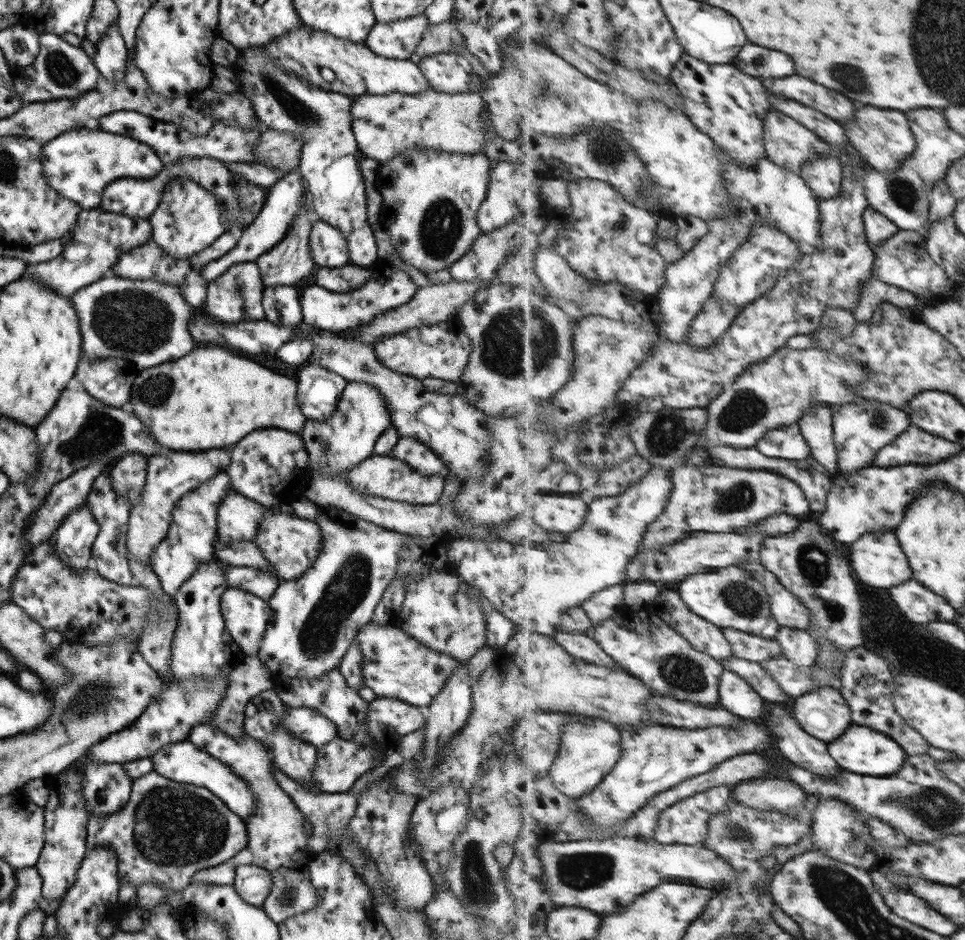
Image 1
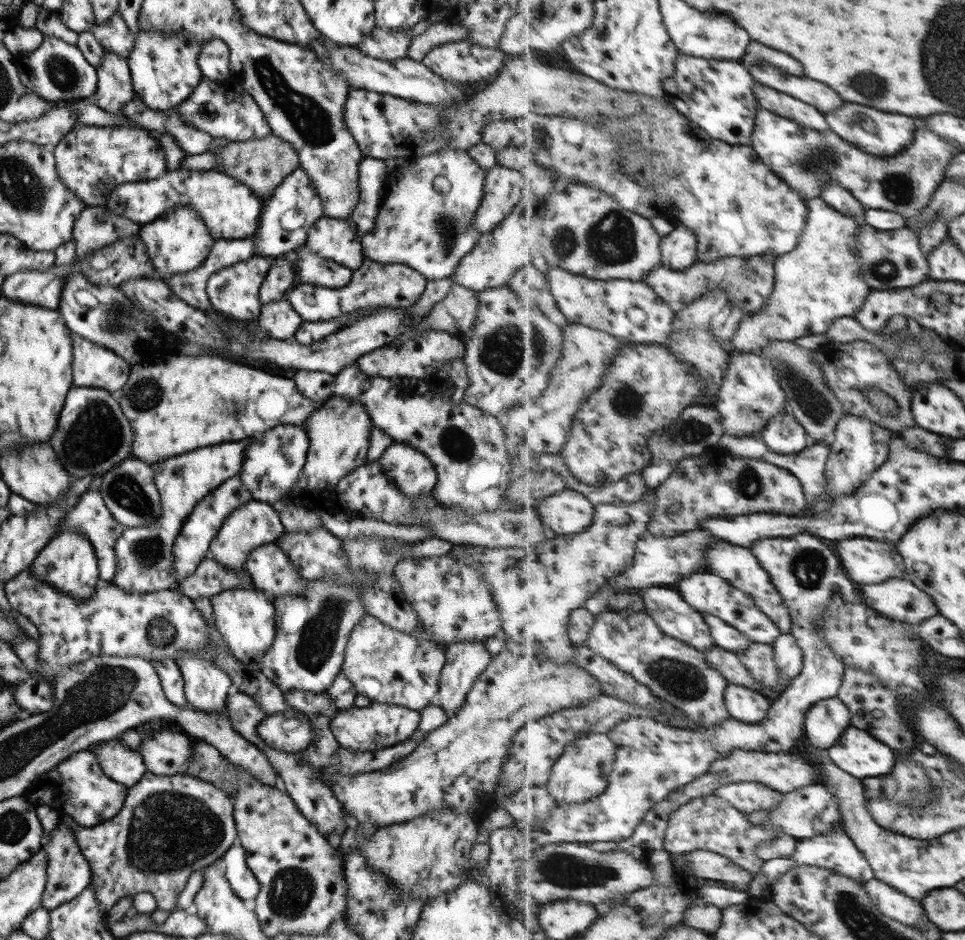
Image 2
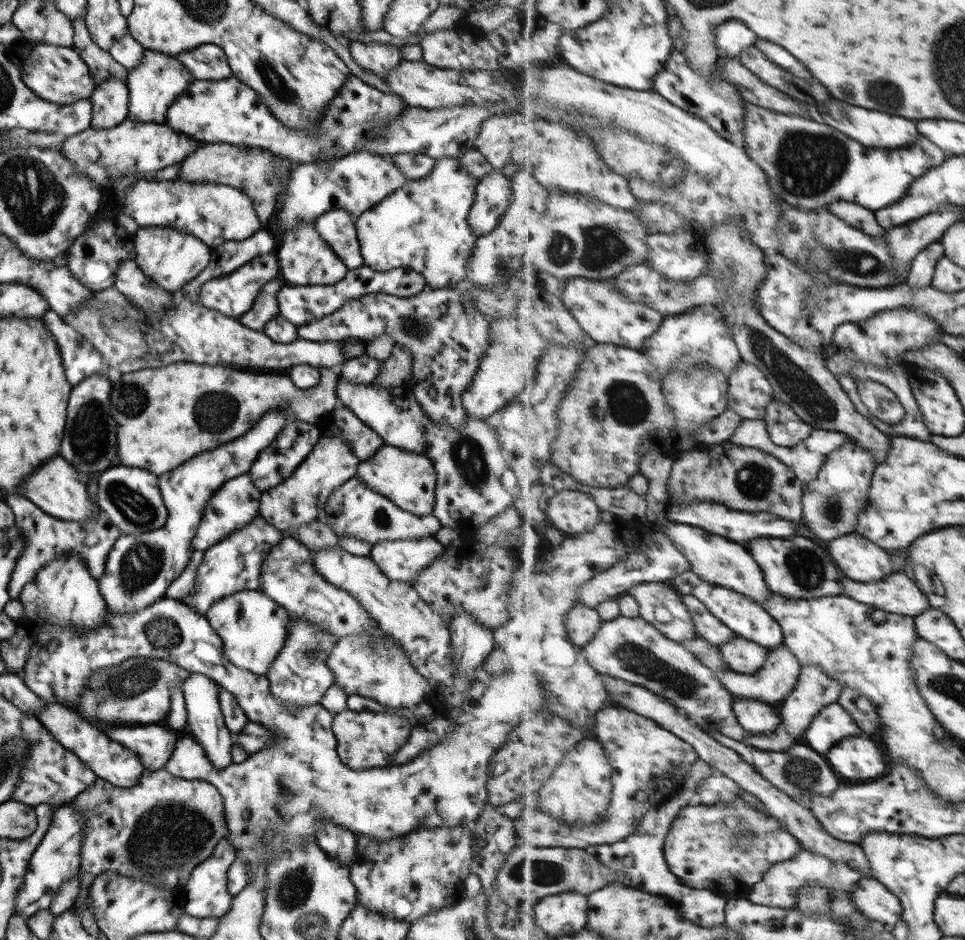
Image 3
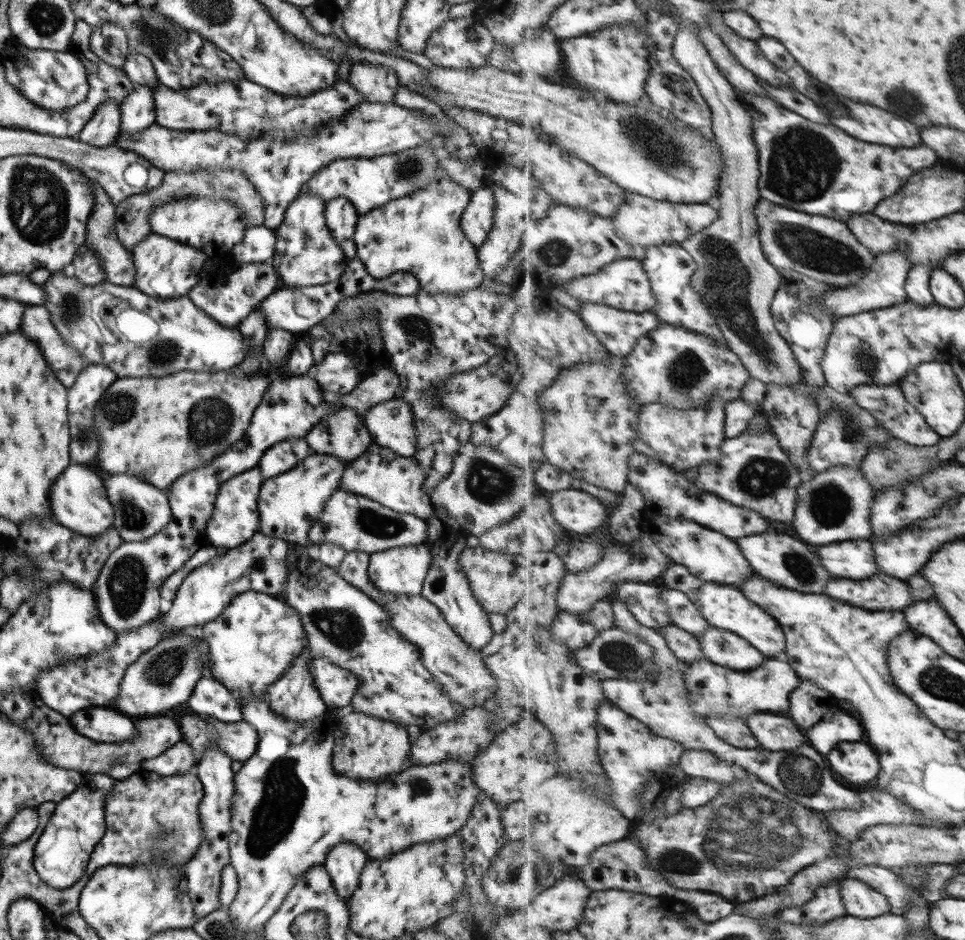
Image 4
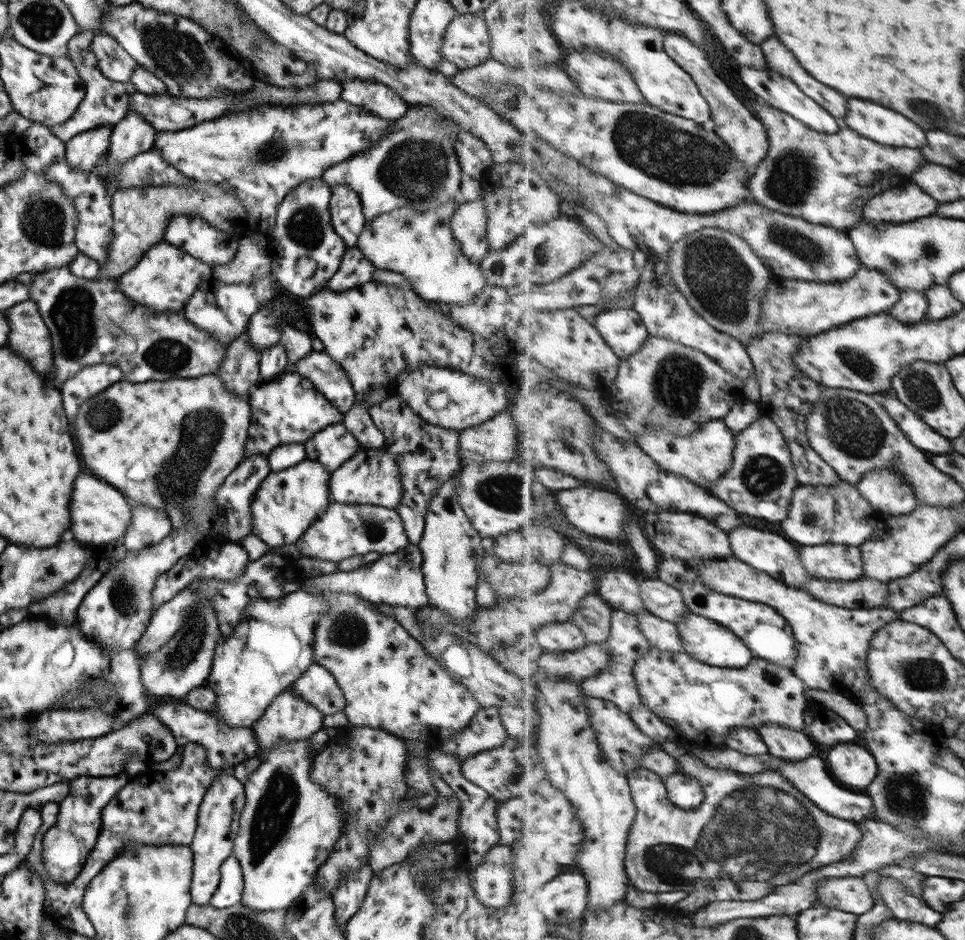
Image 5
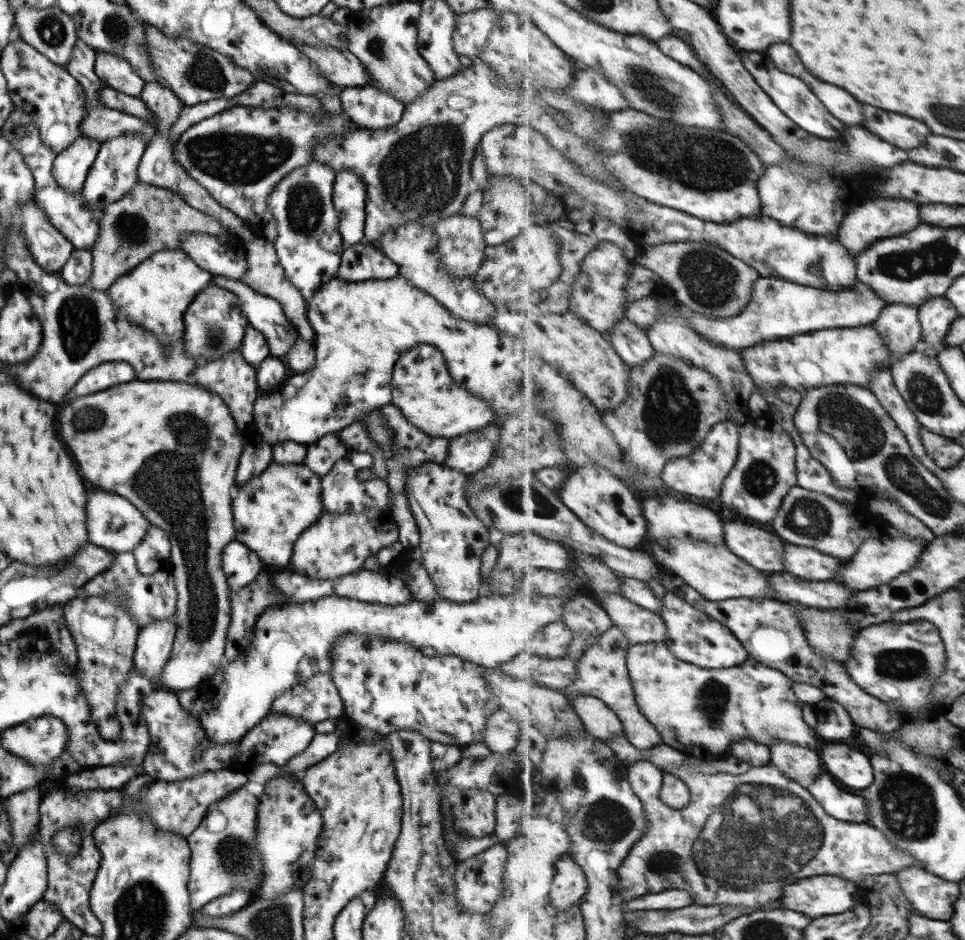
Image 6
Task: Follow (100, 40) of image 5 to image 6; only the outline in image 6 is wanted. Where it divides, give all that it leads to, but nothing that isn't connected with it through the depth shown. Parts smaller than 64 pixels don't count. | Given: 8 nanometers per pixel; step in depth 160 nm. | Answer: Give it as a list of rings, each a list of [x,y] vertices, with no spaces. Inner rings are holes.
[[[97,51],[95,55],[94,73],[104,86],[127,96],[138,97],[145,83],[132,71],[124,58],[104,51]]]

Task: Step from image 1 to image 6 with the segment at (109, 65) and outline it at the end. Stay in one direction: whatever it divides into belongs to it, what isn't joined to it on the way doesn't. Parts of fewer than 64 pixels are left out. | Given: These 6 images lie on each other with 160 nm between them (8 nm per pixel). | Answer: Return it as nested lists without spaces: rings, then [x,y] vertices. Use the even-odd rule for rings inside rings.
[[[80,137],[67,146],[65,151],[57,153],[51,168],[55,184],[63,191],[80,192],[99,148],[100,142],[97,140]]]

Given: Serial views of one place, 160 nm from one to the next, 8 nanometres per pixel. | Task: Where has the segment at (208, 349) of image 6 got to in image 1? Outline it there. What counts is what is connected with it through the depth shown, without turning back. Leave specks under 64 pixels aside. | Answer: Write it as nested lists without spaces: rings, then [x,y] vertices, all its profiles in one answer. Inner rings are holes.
[[[243,262],[229,266],[218,278],[206,283],[203,312],[217,322],[229,322],[229,324],[263,320],[264,312],[260,303],[263,289],[259,270],[254,262]]]

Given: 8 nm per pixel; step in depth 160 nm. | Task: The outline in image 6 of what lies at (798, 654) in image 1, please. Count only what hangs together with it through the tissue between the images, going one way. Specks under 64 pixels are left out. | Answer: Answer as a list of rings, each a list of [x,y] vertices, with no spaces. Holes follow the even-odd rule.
[[[646,643],[641,645],[630,645],[628,653],[626,654],[626,661],[632,687],[634,688],[634,695],[641,712],[645,714],[647,720],[649,720],[651,724],[656,726],[656,729],[662,736],[663,742],[672,746],[676,750],[686,753],[686,751],[691,750],[690,746],[693,746],[693,748],[699,748],[704,752],[705,761],[707,761],[709,758],[715,759],[730,755],[732,745],[736,742],[741,742],[744,738],[752,738],[753,740],[756,740],[761,744],[766,744],[769,747],[775,744],[776,740],[786,740],[787,742],[793,742],[799,746],[806,746],[811,750],[817,748],[817,744],[819,744],[817,738],[821,740],[817,730],[813,728],[804,717],[804,703],[795,695],[795,680],[785,675],[783,671],[777,670],[775,667],[765,666],[761,661],[754,660],[752,657],[743,662],[743,664],[732,666],[731,668],[701,668],[701,666],[685,662],[682,659],[675,657],[675,655],[671,653],[671,650],[665,646],[665,643]]]

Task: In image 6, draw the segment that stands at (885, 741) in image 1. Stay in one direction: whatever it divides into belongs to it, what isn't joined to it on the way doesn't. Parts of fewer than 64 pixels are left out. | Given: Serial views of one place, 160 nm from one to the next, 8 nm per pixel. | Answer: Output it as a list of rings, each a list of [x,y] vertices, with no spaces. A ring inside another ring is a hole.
[[[833,744],[823,750],[825,770],[841,780],[843,784],[859,790],[874,784],[874,765],[871,758],[859,750],[853,750],[847,744]]]

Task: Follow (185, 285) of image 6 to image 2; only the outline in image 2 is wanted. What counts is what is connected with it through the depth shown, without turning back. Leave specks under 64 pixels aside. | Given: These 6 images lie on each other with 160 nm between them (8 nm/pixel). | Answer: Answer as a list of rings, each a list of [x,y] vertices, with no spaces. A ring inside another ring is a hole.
[[[179,205],[158,216],[155,220],[140,225],[137,235],[145,247],[146,255],[151,261],[157,277],[161,277],[161,279],[167,279],[167,277],[179,273],[187,273],[189,270],[197,268],[205,260],[214,241],[198,214],[187,205]]]

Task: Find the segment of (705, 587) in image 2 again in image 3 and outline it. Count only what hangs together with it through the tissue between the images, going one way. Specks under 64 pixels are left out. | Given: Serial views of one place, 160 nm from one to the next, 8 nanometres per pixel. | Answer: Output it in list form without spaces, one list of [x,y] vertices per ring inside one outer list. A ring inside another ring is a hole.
[[[691,569],[677,574],[673,584],[670,585],[675,586],[674,589],[681,595],[693,595],[699,598],[716,618],[719,618],[723,624],[735,631],[739,637],[755,642],[770,651],[776,650],[784,644],[785,634],[779,622],[775,621],[773,615],[767,613],[765,606],[744,594],[735,592],[725,586],[707,582]]]

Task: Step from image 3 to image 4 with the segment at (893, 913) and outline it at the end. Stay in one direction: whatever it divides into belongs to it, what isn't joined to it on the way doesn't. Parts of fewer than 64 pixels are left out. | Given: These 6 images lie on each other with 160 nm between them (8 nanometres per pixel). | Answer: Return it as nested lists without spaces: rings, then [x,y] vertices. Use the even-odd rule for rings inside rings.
[[[849,876],[840,882],[843,903],[849,915],[875,918],[891,913],[891,903],[886,894],[881,894],[866,882]]]

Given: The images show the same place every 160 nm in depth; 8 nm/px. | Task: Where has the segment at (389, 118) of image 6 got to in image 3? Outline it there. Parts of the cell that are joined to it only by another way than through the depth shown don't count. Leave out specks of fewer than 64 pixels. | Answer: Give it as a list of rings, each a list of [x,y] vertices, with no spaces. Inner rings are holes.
[[[347,43],[349,54],[359,68],[368,70],[380,79],[385,79],[392,68],[401,61],[397,46],[389,43]]]

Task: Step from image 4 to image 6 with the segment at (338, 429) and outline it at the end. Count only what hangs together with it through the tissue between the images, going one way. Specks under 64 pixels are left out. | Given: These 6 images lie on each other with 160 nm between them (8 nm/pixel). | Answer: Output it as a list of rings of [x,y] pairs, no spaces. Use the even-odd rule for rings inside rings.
[[[337,431],[305,445],[305,448],[306,453],[301,463],[319,476],[327,474],[331,466],[349,452],[339,440]]]

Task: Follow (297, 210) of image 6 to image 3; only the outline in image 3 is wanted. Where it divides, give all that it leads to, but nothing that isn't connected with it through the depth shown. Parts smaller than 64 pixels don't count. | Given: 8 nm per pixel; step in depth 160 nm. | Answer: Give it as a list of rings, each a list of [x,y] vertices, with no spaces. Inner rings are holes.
[[[303,221],[291,230],[285,231],[281,241],[274,249],[277,263],[279,263],[279,277],[283,282],[291,282],[291,285],[333,285],[345,276],[348,269],[327,243],[319,238],[314,229],[314,221]]]

